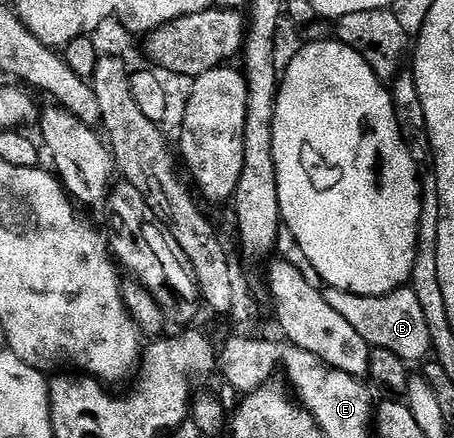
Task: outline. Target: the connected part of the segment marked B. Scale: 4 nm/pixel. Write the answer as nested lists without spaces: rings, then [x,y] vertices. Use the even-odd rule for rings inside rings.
[[[402,287],[378,297],[355,295],[351,291],[330,288],[326,288],[324,294],[332,309],[342,319],[347,319],[347,323],[351,323],[351,327],[355,327],[355,331],[359,331],[359,335],[363,335],[365,342],[373,349],[395,351],[395,355],[399,355],[399,359],[406,363],[424,362],[430,356],[433,348],[431,331],[412,287]]]

